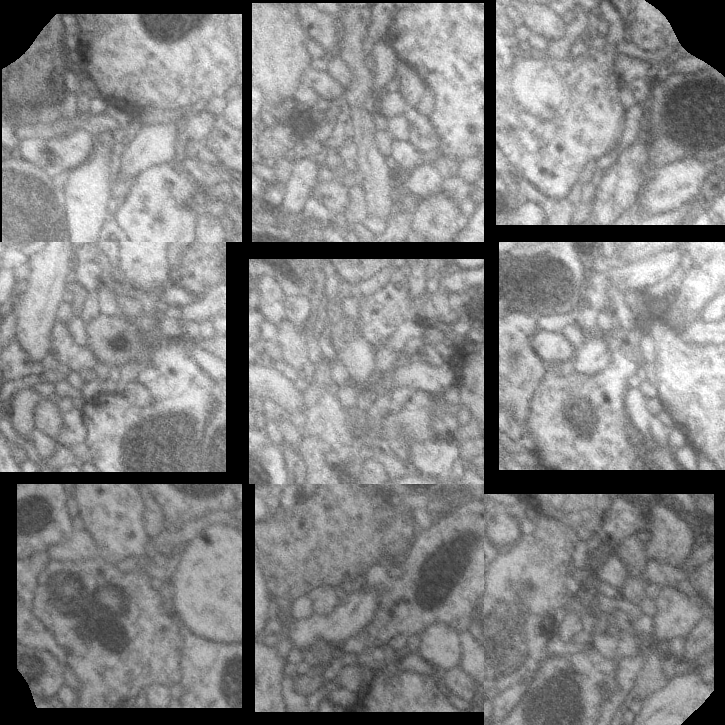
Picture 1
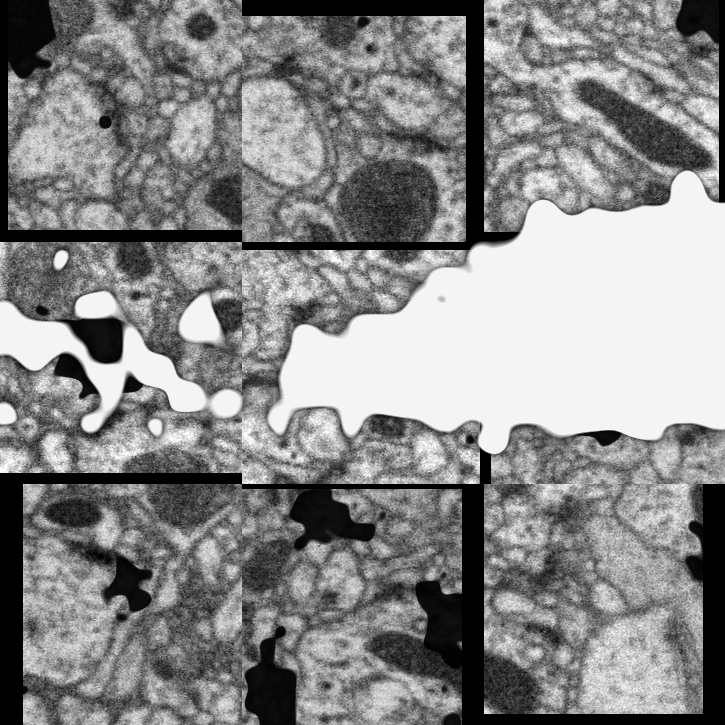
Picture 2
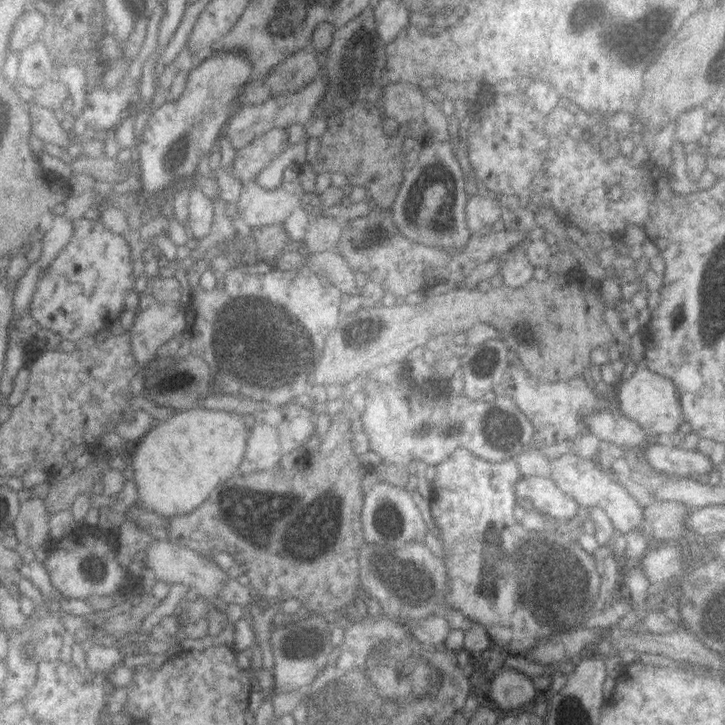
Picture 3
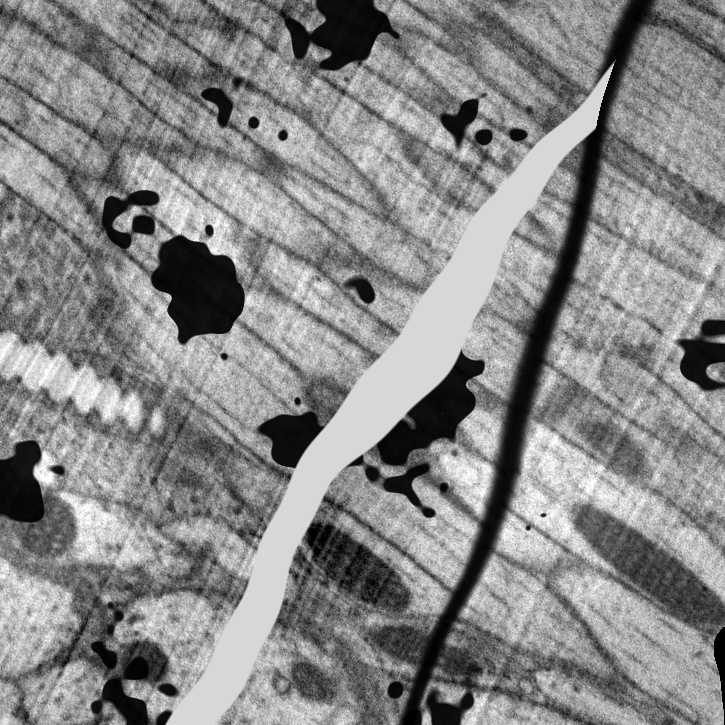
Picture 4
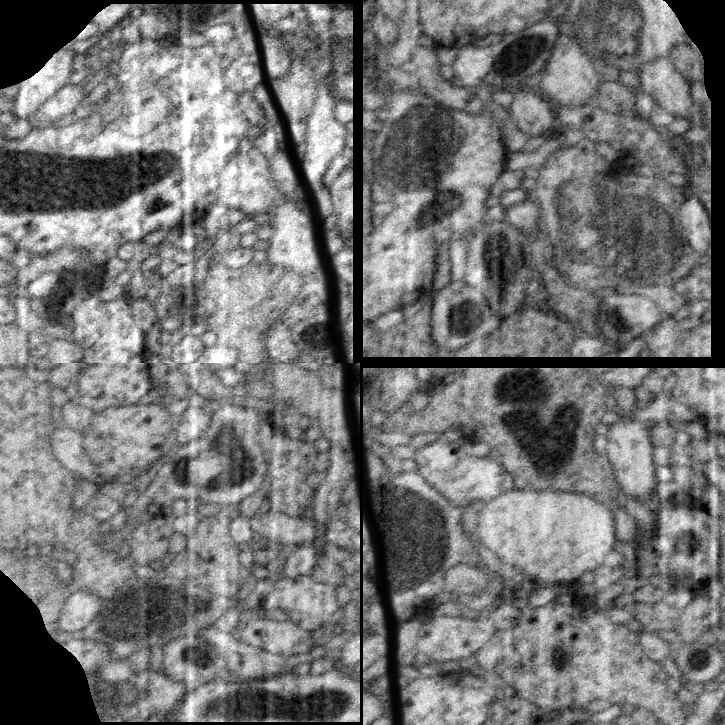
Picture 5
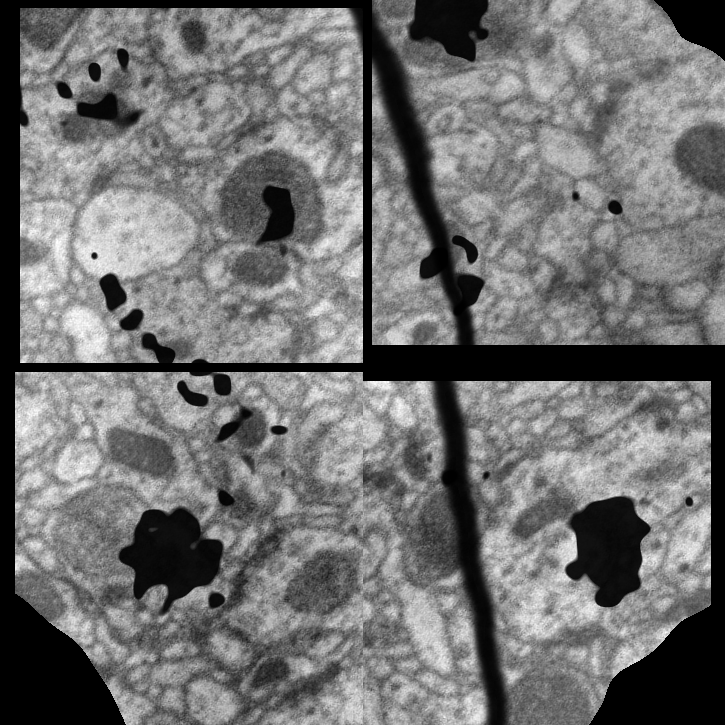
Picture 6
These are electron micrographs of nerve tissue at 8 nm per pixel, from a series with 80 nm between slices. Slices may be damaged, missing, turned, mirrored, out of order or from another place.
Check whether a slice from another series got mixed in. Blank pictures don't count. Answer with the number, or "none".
4

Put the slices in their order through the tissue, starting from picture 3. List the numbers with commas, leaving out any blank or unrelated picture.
3, 5, 2, 6, 1

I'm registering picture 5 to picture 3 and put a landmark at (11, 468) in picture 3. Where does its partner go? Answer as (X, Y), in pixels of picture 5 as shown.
(657, 670)

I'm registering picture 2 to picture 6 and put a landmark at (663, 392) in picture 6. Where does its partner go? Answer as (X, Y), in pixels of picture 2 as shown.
(559, 632)

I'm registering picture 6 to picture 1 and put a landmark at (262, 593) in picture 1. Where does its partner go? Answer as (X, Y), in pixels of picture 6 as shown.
(127, 281)

